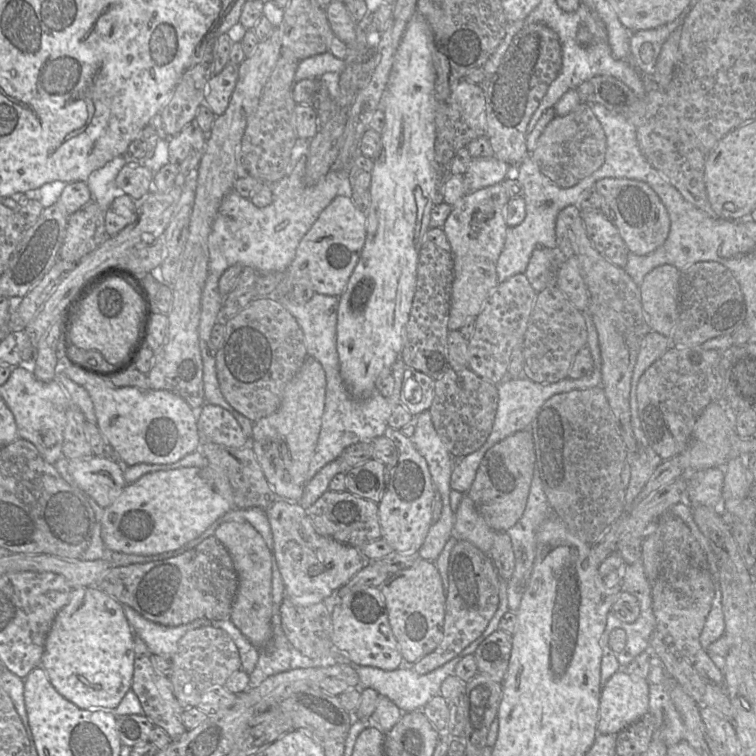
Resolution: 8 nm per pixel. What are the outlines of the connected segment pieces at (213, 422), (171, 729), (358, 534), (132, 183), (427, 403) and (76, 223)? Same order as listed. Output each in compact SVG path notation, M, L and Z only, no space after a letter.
M205 403L197 411L197 428L201 443L212 442L233 448L248 445L248 439L238 421L221 406Z
M137 635L134 637L134 674L131 690L138 697L144 715L154 724L166 731L172 740L177 740L186 733L182 723L185 710L175 696L169 677L159 673L154 665L153 654L146 643Z
M327 490L306 510L316 532L339 543L361 549L381 538L378 503L360 498L348 491Z
M125 165L116 177L116 185L134 200L152 191L154 173L146 165Z
M407 367L403 373L399 401L414 417L429 410L434 397L435 380Z
M90 201L68 217L66 234L58 259L78 263L107 238L105 212L99 204Z

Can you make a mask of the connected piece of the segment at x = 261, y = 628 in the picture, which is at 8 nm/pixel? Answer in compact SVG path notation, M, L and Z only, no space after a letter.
M230 521L221 524L214 536L227 548L238 575L238 590L230 619L241 633L261 650L272 637L272 560L263 537L248 522Z

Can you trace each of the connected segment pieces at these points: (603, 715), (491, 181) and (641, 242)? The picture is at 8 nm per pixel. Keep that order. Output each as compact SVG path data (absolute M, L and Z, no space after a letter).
M624 669L614 673L601 689L598 734L618 734L649 711L646 679L631 677Z
M494 156L472 158L464 173L465 191L471 193L501 183L512 174L513 167L517 166L511 166Z
M603 178L594 187L603 197L601 212L617 227L631 253L647 255L664 244L670 233L670 217L648 184L626 178Z

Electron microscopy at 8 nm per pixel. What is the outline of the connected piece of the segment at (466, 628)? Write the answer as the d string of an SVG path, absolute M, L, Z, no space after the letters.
M458 540L453 547L448 563L448 580L443 638L431 653L411 665L418 674L427 674L456 657L482 635L498 609L499 576L493 561L469 541Z

